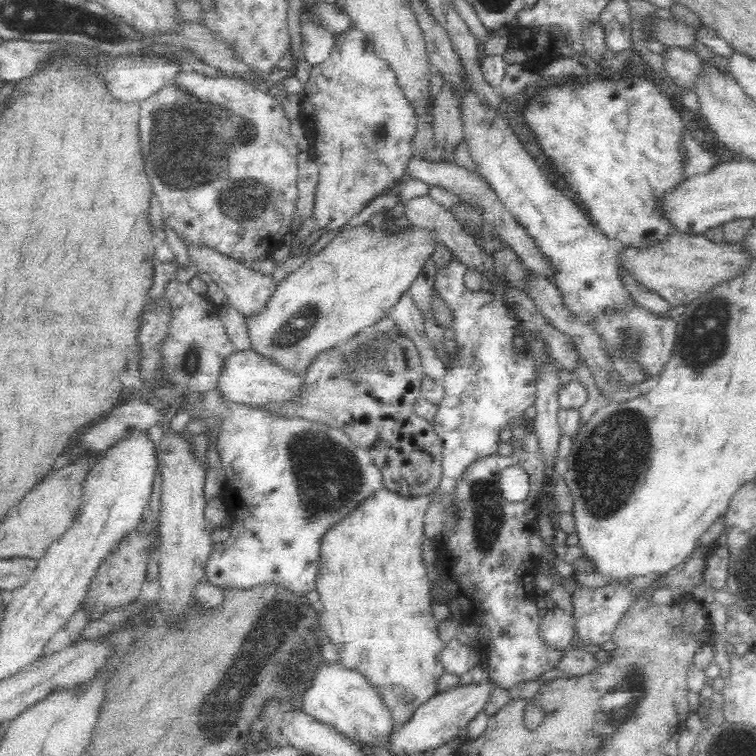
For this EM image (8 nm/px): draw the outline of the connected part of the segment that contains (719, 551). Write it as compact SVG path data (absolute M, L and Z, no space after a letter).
M724 544L708 546L708 554L704 556L702 581L708 588L724 589L728 576L729 551Z

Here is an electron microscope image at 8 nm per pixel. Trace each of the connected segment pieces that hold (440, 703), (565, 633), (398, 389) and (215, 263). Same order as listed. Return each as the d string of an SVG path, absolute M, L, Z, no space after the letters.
M489 676L482 678L470 684L456 684L444 692L439 692L434 695L430 700L420 705L412 720L410 722L396 728L392 734L392 742L390 747L396 753L416 754L427 749L435 749L446 742L454 739L462 728L466 728L480 712L484 712L484 706L492 702L496 690L501 688L499 682L491 680Z
M555 608L543 616L540 636L548 645L562 650L572 642L574 623L566 613Z
M374 324L353 334L339 345L322 350L313 358L306 374L308 394L302 402L288 404L286 408L264 406L264 409L286 413L288 416L302 415L346 429L356 445L372 453L374 464L384 475L387 490L406 498L418 497L439 488L443 460L443 444L433 430L433 424L425 418L415 416L411 411L411 404L422 392L422 370L422 356L412 337L406 336L395 327L382 330Z
M188 245L189 260L196 262L196 270L198 272L208 272L212 280L222 288L231 305L240 311L246 319L258 318L268 308L268 302L272 300L272 296L274 296L274 292L279 285L278 280L272 274L262 274L262 272L252 269L244 262L214 251L212 248Z

